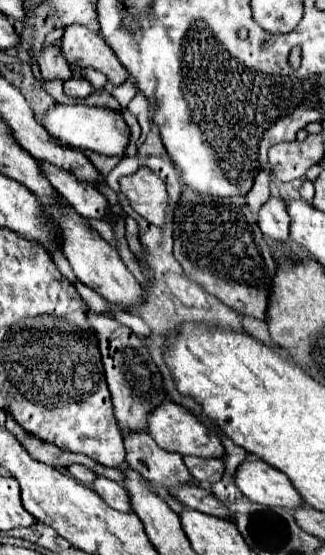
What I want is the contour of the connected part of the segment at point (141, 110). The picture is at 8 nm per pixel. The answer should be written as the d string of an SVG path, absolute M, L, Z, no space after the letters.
M137 91L135 97L131 99L129 111L137 117L137 121L139 121L139 125L141 126L141 136L136 143L137 148L139 148L145 141L151 129L149 120L149 101L147 101L147 97L145 97L141 91Z

